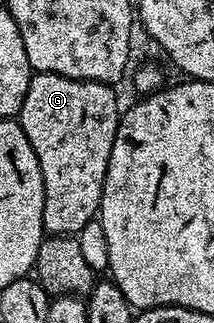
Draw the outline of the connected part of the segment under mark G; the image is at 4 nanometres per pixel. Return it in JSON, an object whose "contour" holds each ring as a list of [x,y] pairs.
{"contour":[[[39,72],[30,77],[28,94],[16,119],[40,162],[44,182],[44,229],[51,236],[74,236],[99,215],[108,158],[112,154],[112,142],[120,119],[120,107],[114,91],[108,84],[64,78],[51,72]]]}

